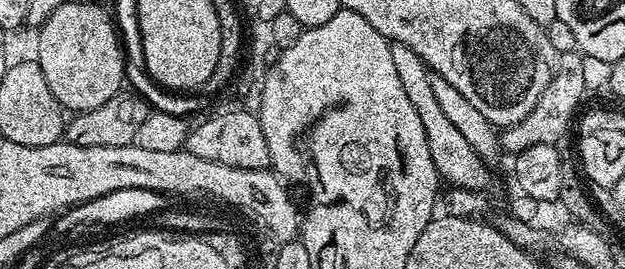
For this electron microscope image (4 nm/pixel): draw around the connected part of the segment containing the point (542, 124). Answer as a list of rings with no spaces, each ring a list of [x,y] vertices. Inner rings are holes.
[[[564,51],[558,59],[558,68],[555,70],[545,93],[540,97],[537,105],[522,122],[505,128],[500,135],[501,148],[510,155],[515,155],[538,144],[552,144],[557,146],[560,139],[571,130],[578,105],[587,94],[583,76],[583,56],[577,51]]]

